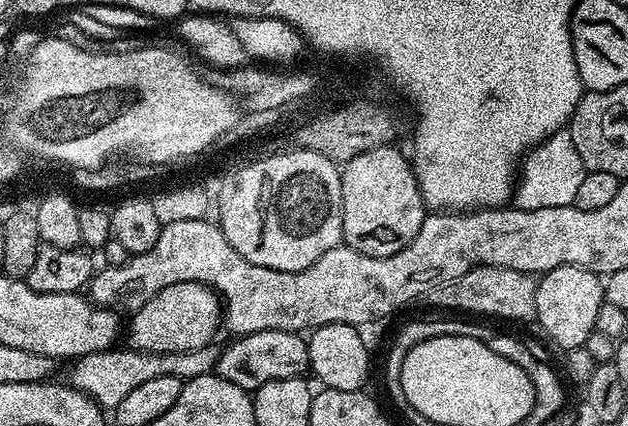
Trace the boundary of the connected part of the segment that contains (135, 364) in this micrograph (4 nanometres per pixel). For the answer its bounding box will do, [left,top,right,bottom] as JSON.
[66,346,221,410]

